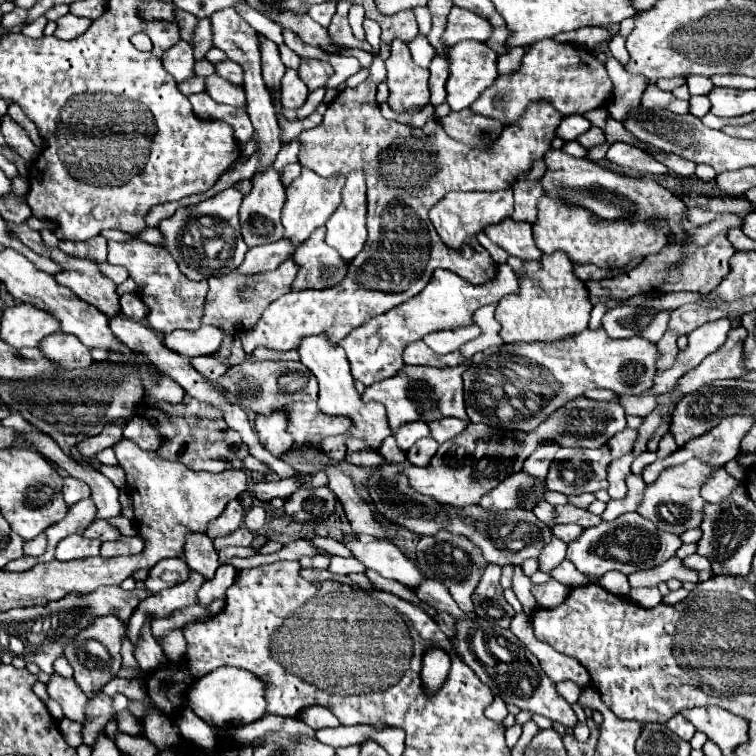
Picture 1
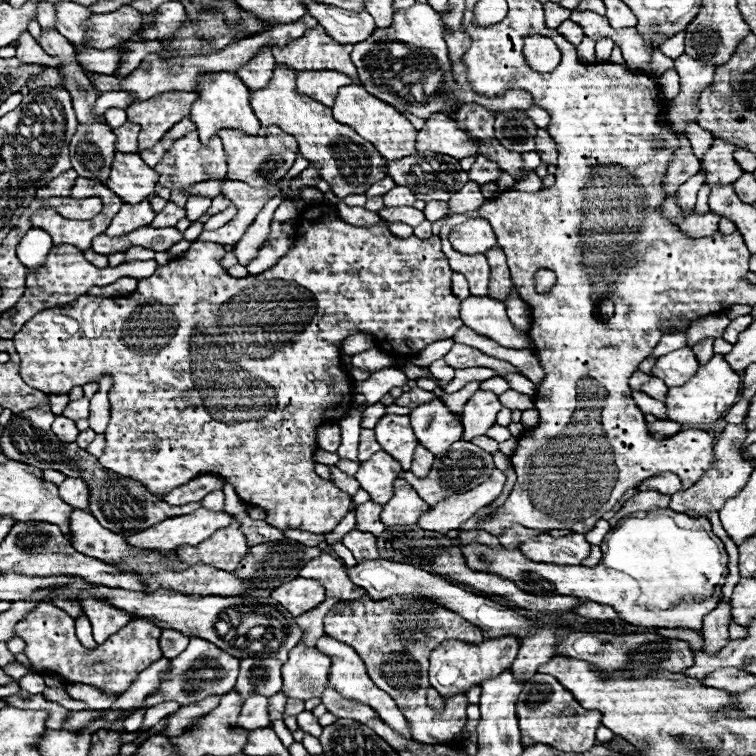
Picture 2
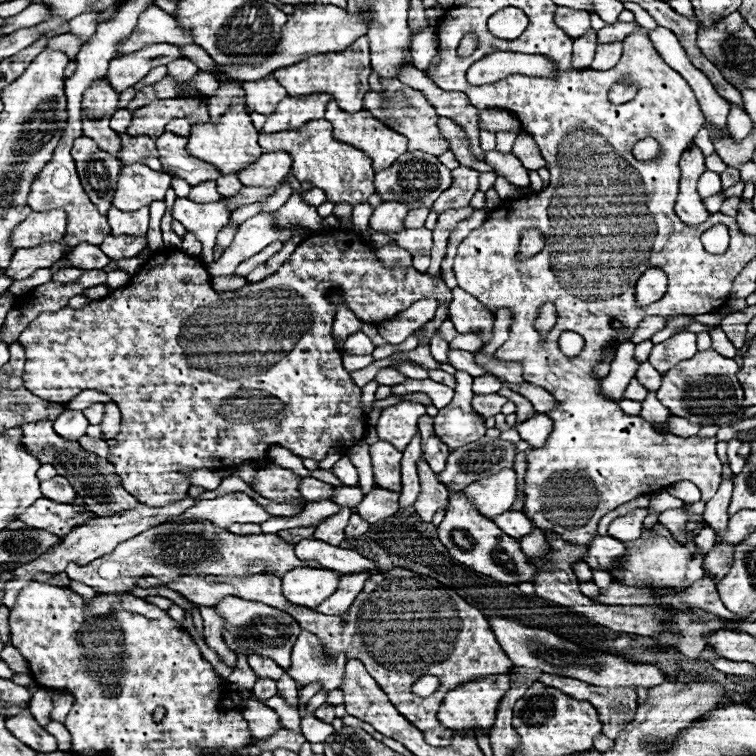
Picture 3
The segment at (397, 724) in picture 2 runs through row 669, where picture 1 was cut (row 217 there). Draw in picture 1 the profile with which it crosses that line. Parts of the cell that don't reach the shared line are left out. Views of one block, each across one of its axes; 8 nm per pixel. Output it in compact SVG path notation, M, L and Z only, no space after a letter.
M350 172L342 204L326 222L326 244L350 262L366 242L366 182L362 172Z

